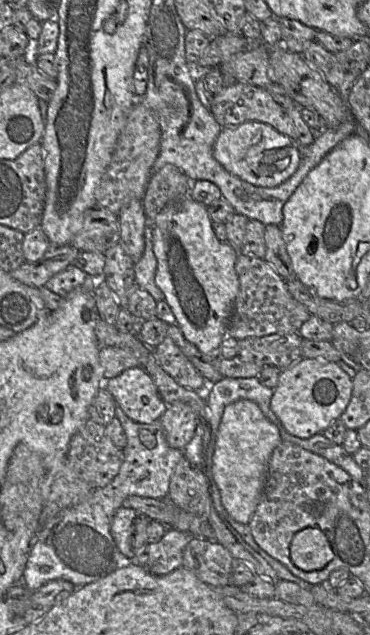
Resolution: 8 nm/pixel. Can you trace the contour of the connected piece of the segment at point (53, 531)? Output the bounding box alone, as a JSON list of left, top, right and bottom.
[23,403,183,591]

